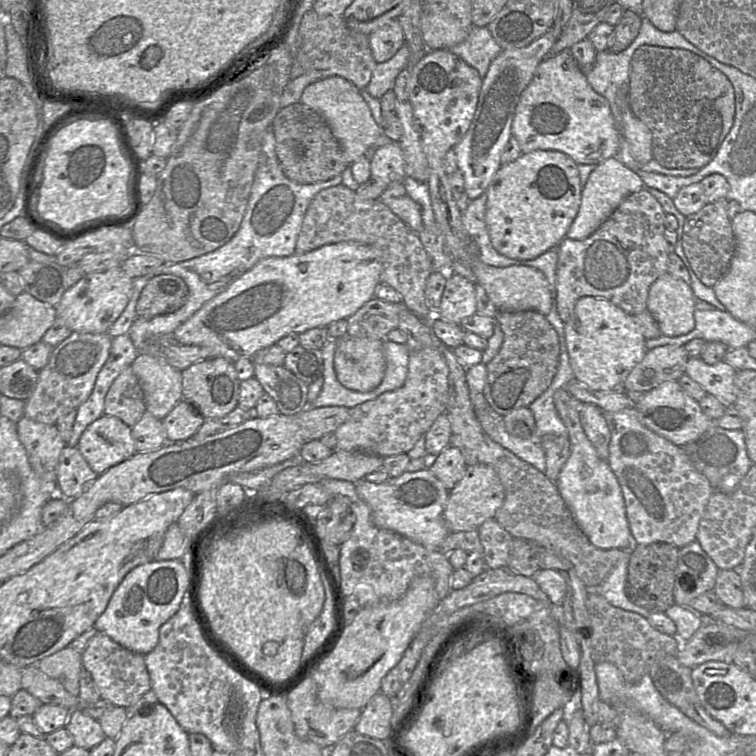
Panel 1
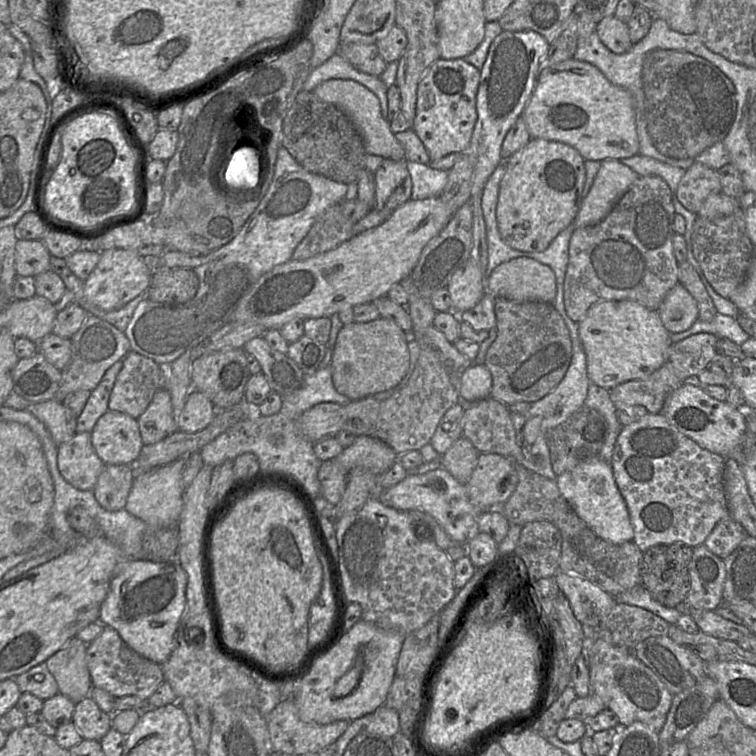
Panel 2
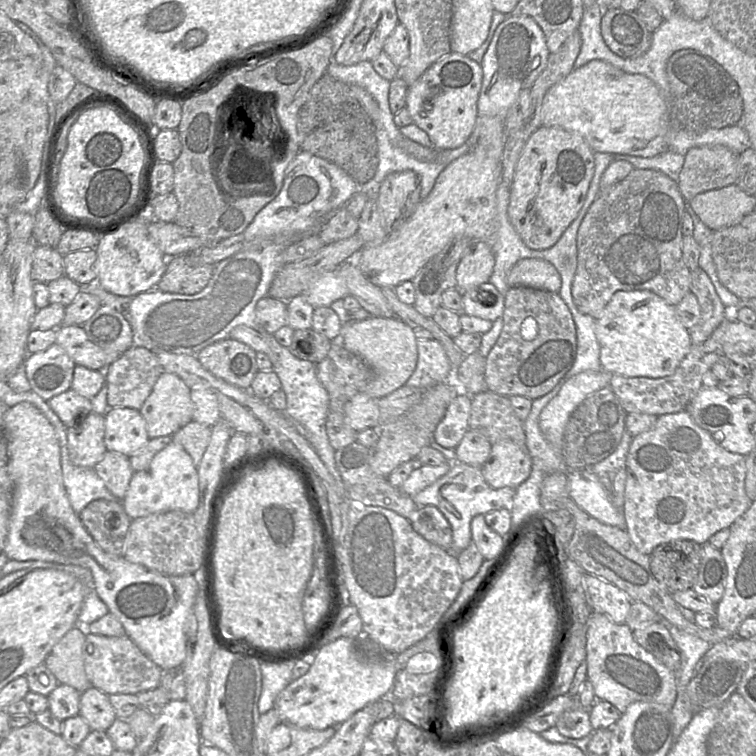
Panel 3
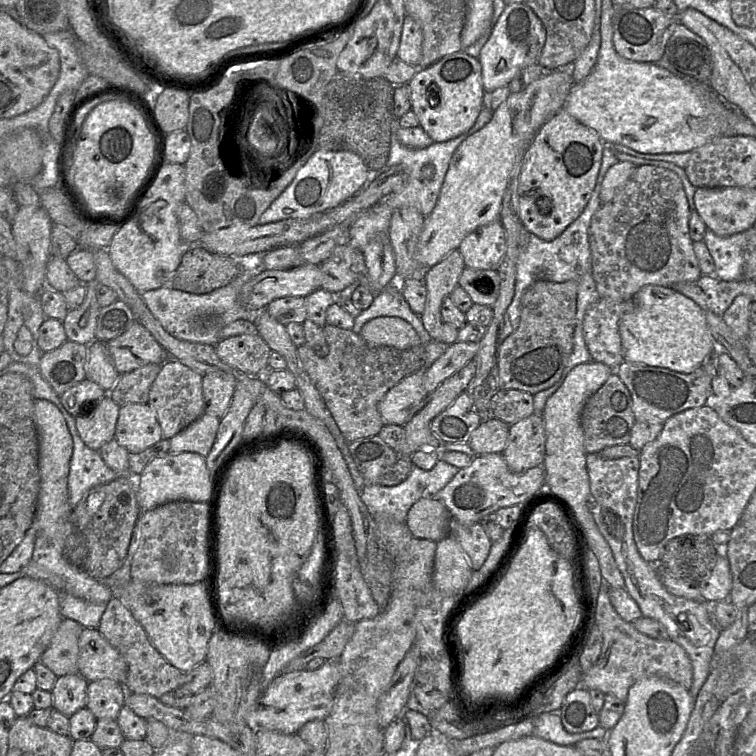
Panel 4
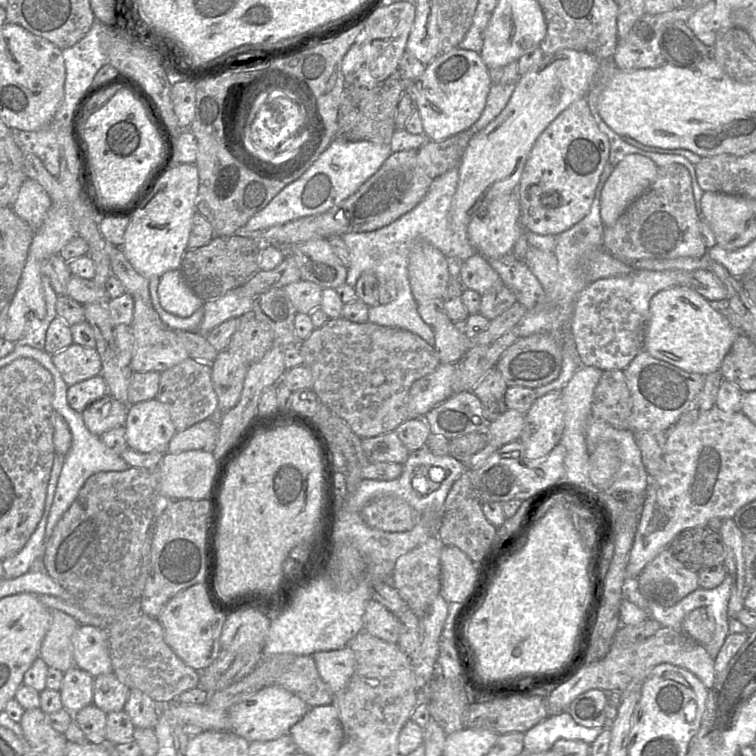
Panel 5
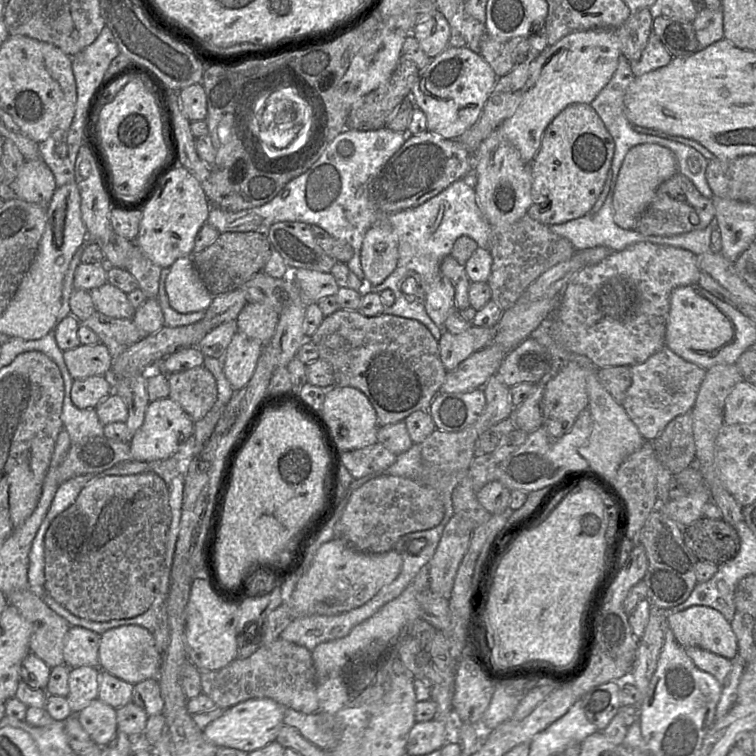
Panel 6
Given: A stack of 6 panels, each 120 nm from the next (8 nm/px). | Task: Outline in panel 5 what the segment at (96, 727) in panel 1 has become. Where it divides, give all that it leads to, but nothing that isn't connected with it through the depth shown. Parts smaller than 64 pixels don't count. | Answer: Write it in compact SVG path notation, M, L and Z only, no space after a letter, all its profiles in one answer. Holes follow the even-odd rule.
M112 673L101 674L94 678L93 704L106 714L124 709L131 689Z

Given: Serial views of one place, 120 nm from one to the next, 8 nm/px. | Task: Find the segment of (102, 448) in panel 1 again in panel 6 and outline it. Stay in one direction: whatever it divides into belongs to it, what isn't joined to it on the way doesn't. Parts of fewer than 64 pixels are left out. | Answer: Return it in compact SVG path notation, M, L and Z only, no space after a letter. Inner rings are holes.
M170 398L158 399L150 402L144 417L144 422L130 439L130 449L135 461L150 462L165 460L180 452L190 443L193 436L195 422Z

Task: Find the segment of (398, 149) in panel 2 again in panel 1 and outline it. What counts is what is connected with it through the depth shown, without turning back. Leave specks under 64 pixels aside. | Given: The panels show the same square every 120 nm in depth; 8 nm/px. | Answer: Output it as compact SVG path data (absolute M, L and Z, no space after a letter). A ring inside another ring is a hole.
M330 76L311 83L304 89L300 102L324 117L338 140L348 164L352 164L376 147L387 143L399 143L390 141L391 139L384 135L384 128L374 120L361 91L343 77Z

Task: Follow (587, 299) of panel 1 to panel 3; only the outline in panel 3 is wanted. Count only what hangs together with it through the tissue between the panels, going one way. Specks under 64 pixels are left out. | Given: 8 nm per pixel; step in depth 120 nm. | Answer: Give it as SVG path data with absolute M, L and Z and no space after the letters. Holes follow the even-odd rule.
M648 290L617 291L596 319L601 369L625 377L661 378L675 372L693 343L690 332L677 319L675 307Z

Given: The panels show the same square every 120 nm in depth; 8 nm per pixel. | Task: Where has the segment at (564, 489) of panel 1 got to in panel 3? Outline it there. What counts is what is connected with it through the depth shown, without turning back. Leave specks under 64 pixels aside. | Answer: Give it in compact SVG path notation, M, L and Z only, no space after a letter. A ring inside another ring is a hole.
M591 469L574 470L567 474L571 499L599 522L626 529L624 512L614 506L609 493Z

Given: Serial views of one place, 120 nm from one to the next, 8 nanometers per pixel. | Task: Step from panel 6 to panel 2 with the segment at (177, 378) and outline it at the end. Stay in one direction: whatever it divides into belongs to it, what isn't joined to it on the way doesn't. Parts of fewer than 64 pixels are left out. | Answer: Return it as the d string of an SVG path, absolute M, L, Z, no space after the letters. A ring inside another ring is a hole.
M166 388L156 391L137 422L144 446L155 444L177 431L171 395Z

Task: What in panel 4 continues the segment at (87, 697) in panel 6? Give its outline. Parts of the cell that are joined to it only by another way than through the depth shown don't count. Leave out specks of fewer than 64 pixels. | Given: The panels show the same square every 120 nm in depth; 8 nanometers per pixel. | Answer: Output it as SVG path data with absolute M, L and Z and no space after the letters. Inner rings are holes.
M78 672L58 677L53 689L52 708L71 716L86 707L88 681Z

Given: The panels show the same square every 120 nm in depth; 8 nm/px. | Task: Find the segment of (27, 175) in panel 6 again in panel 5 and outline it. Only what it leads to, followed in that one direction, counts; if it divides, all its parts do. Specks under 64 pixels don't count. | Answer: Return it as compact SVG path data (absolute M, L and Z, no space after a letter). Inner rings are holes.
M26 178L12 208L34 231L37 231L51 205L52 201L44 188L35 180Z

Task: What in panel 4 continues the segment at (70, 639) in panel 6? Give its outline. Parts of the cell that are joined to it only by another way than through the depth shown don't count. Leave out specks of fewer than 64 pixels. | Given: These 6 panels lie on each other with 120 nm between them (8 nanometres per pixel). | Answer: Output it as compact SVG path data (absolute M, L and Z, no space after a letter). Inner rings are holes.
M86 627L79 638L79 673L88 681L112 679L124 684L128 666L124 657L98 629Z

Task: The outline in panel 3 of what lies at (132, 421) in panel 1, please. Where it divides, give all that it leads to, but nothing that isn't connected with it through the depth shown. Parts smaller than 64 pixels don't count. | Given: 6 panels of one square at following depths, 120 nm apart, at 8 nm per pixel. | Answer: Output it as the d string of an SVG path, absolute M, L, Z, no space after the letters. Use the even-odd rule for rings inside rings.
M132 346L105 370L109 407L140 410L163 372L163 367L153 352L144 347Z

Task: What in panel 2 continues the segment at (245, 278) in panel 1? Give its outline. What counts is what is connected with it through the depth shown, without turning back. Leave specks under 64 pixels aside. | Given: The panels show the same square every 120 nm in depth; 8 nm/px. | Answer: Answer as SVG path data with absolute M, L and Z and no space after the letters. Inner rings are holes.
M441 196L410 199L395 209L379 226L352 237L336 248L305 260L290 259L263 274L240 300L232 313L231 322L247 322L261 325L266 330L280 330L296 318L330 318L348 306L369 303L385 296L393 285L411 275L424 247L441 232L452 215Z

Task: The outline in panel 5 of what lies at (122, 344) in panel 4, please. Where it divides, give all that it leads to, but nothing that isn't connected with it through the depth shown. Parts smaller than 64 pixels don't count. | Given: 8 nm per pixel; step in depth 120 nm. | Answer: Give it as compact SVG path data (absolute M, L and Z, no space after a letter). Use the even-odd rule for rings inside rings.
M140 296L134 298L134 314L130 325L134 337L134 354L130 368L134 373L158 372L161 373L189 358L175 330L167 327L154 309L151 298L145 303Z

